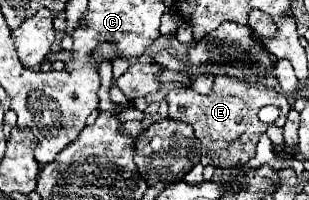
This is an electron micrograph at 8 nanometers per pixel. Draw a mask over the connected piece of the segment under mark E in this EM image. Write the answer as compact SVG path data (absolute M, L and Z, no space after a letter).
M217 75L213 89L207 95L201 95L189 87L177 87L167 93L169 103L169 117L185 121L193 125L197 139L201 141L201 163L213 165L219 169L233 167L233 165L245 165L251 157L255 157L255 145L259 141L259 135L267 131L267 125L257 119L257 111L265 105L277 105L281 109L279 119L275 121L277 127L283 127L289 113L287 97L277 93L275 89L269 89L261 83L243 83L235 77Z

